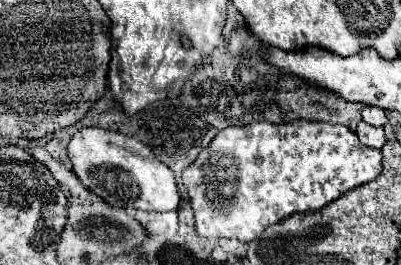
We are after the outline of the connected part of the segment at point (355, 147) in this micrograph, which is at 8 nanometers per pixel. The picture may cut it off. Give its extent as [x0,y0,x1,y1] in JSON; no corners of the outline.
[182,120,380,242]

